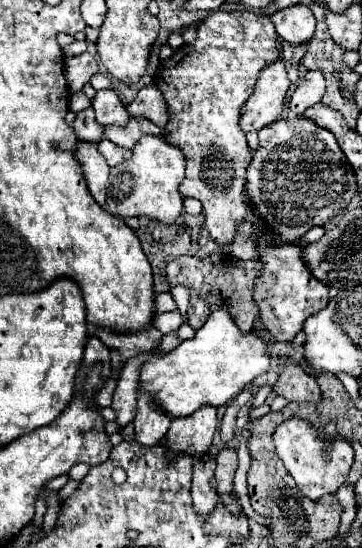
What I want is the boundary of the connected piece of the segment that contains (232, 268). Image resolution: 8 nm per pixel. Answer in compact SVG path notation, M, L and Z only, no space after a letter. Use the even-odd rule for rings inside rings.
M218 252L204 260L198 260L192 256L180 256L166 266L166 276L168 276L170 286L182 284L190 290L190 306L188 306L186 314L188 314L188 324L194 330L198 330L206 322L206 318L214 310L220 310L222 306L228 306L228 312L234 318L234 322L238 324L238 328L242 330L242 334L250 332L254 320L258 318L258 306L252 298L256 278L262 276L262 264L258 264L258 262L236 260L228 252Z

